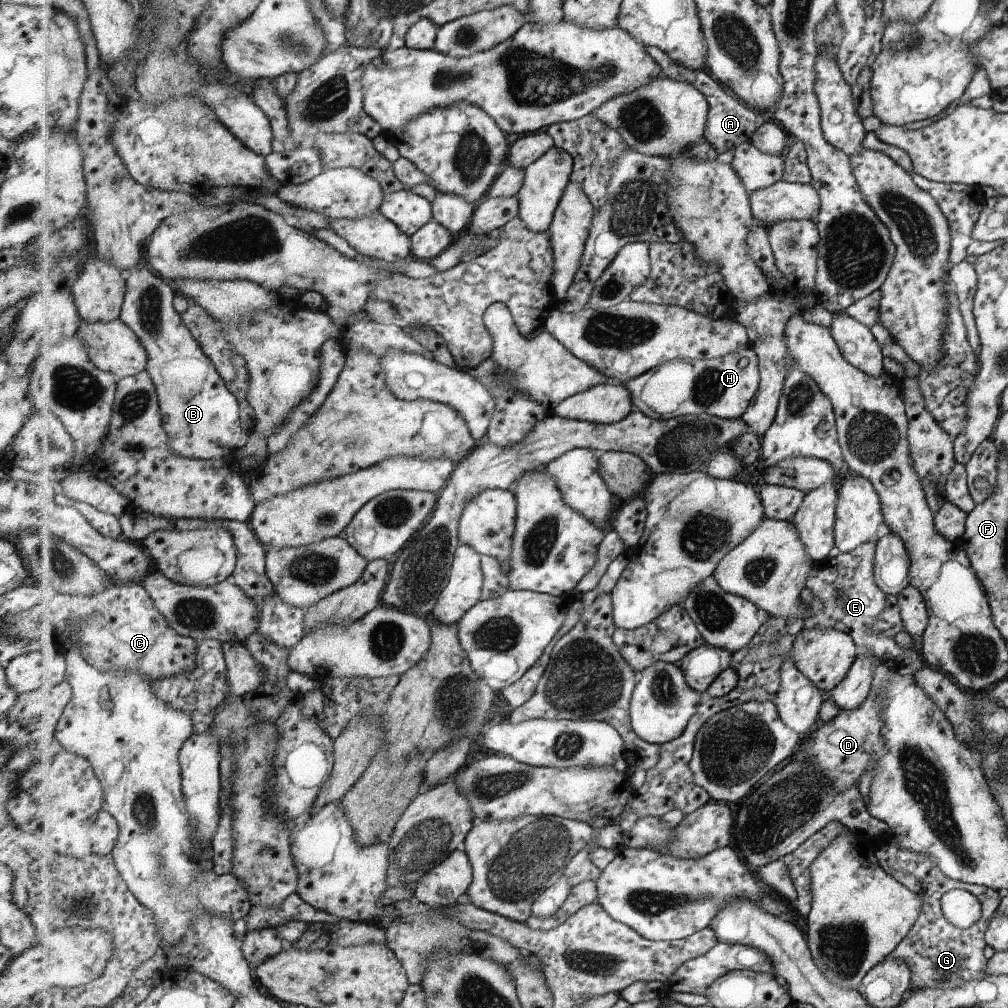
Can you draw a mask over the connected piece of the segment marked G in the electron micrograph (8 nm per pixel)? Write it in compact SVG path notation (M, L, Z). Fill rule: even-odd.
M939 868L935 870L935 876L929 880L936 880L933 884L927 882L925 890L920 893L923 901L923 910L912 924L911 930L900 940L899 946L887 956L889 960L894 957L903 960L912 969L912 984L915 988L935 988L935 986L957 987L968 980L979 980L987 972L988 959L983 956L985 948L984 932L988 928L989 919L999 907L1002 892L990 889L986 886L968 885L943 876ZM951 889L969 891L975 895L980 904L980 917L975 924L966 929L958 929L945 920L940 911L940 896Z

